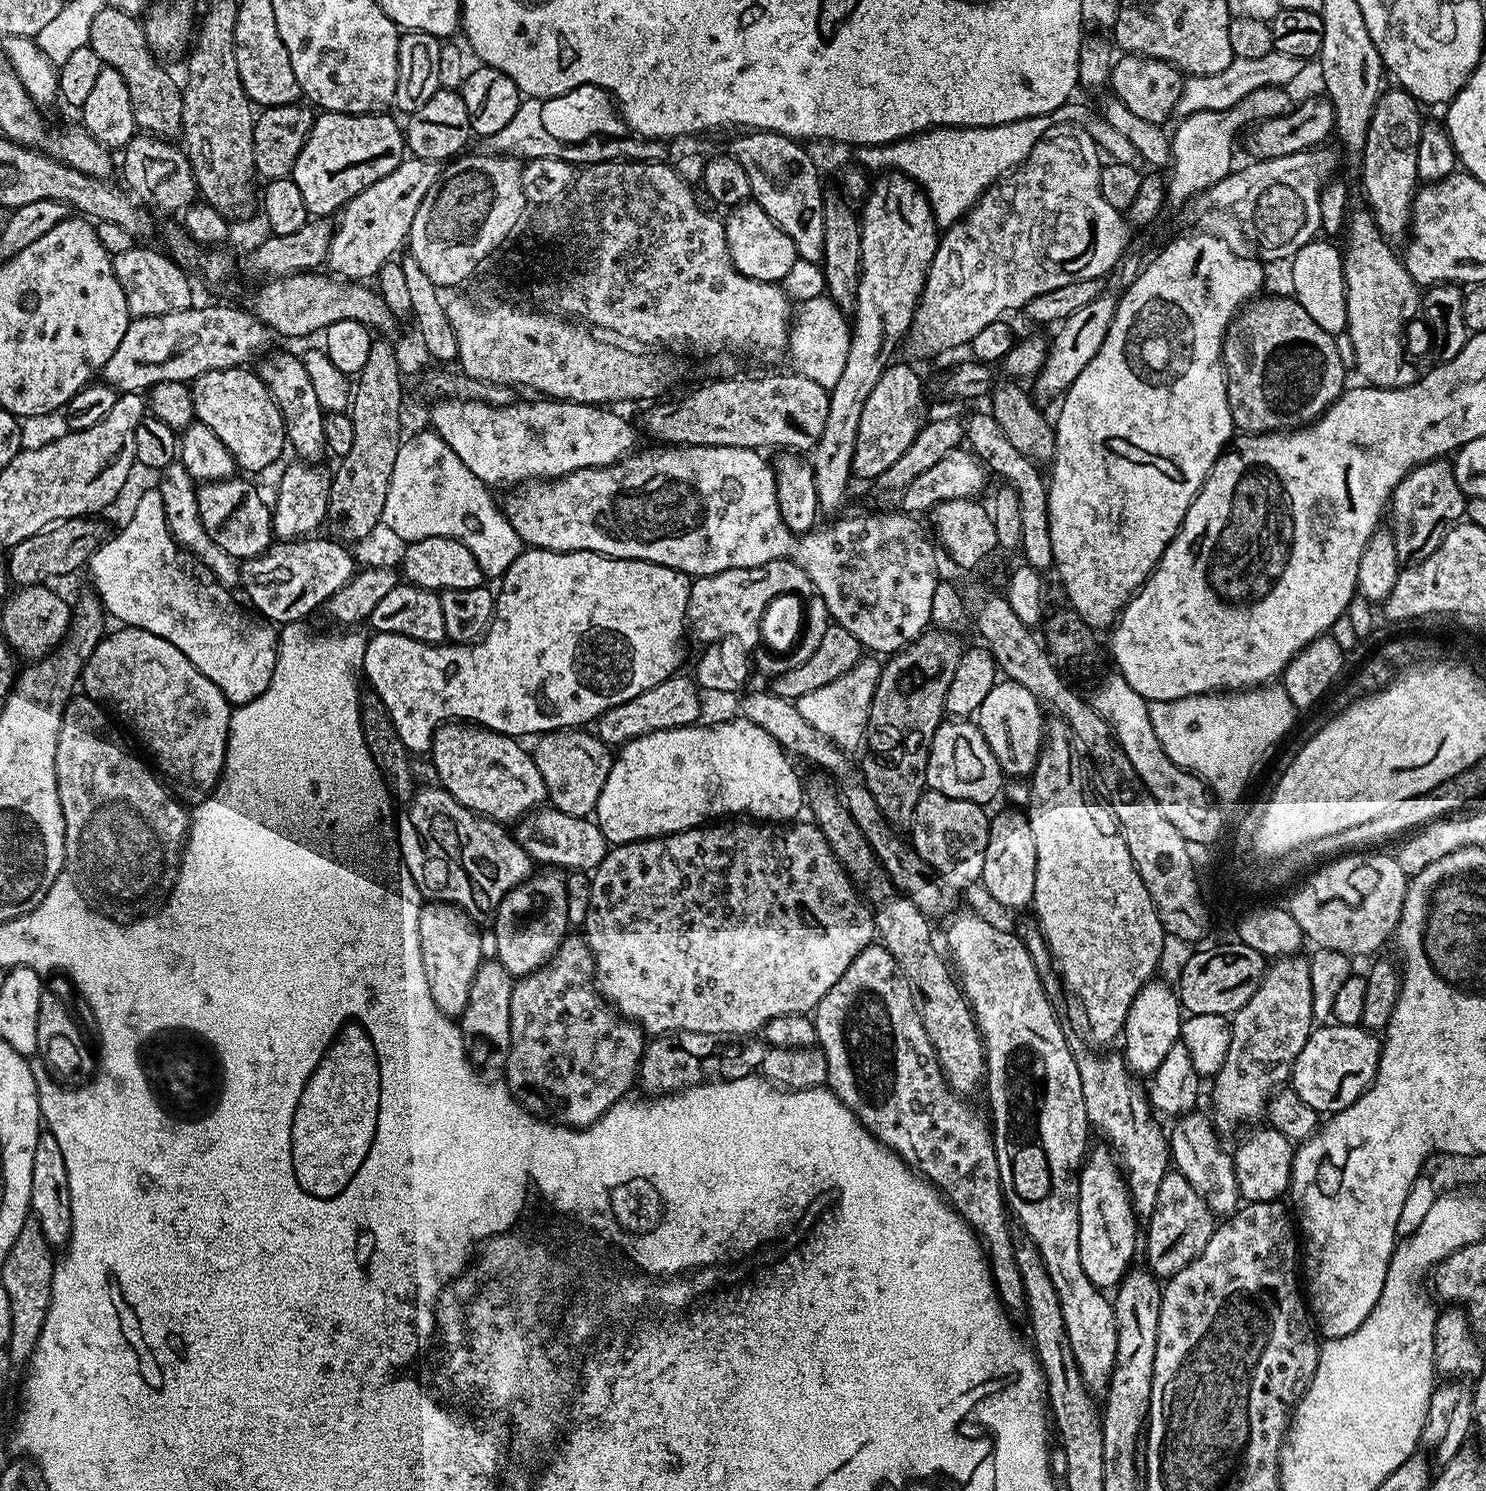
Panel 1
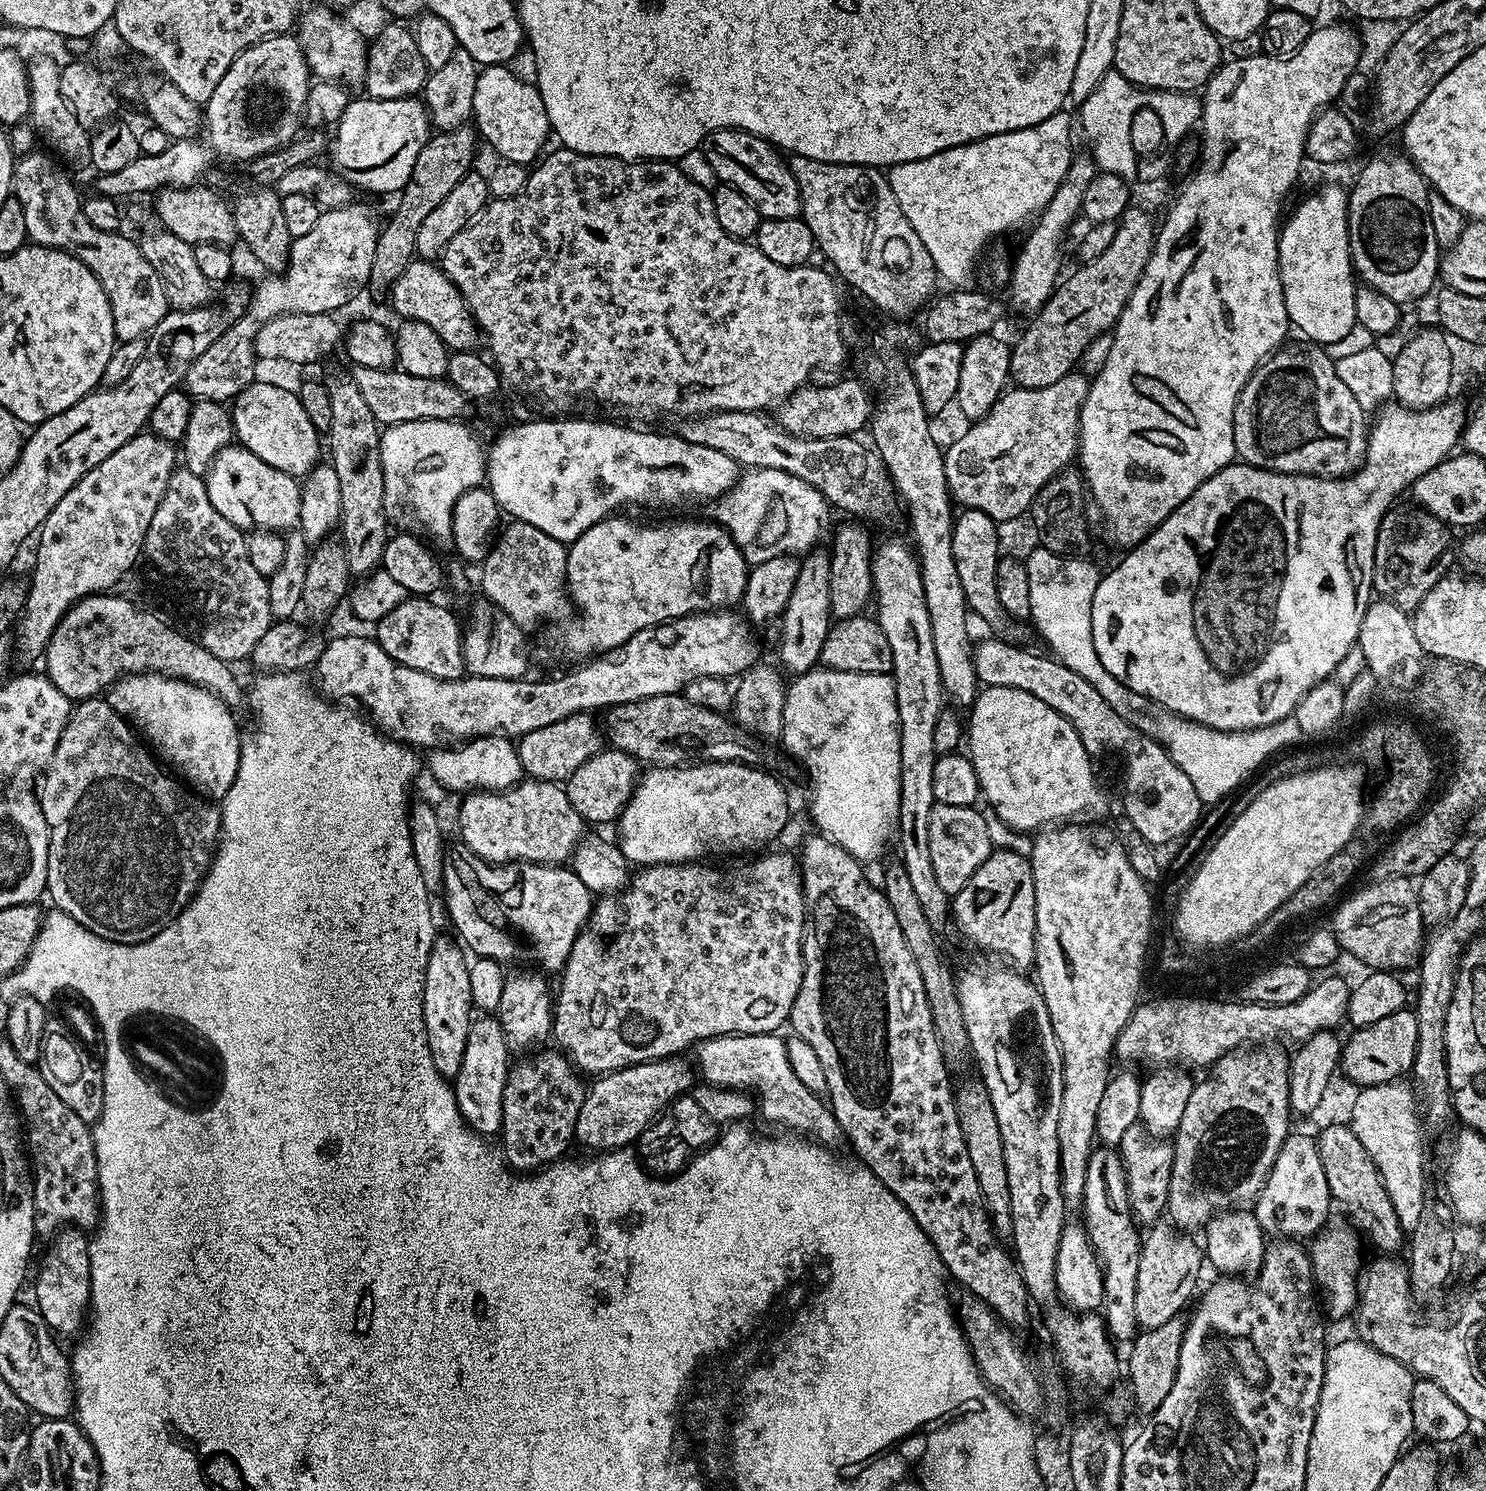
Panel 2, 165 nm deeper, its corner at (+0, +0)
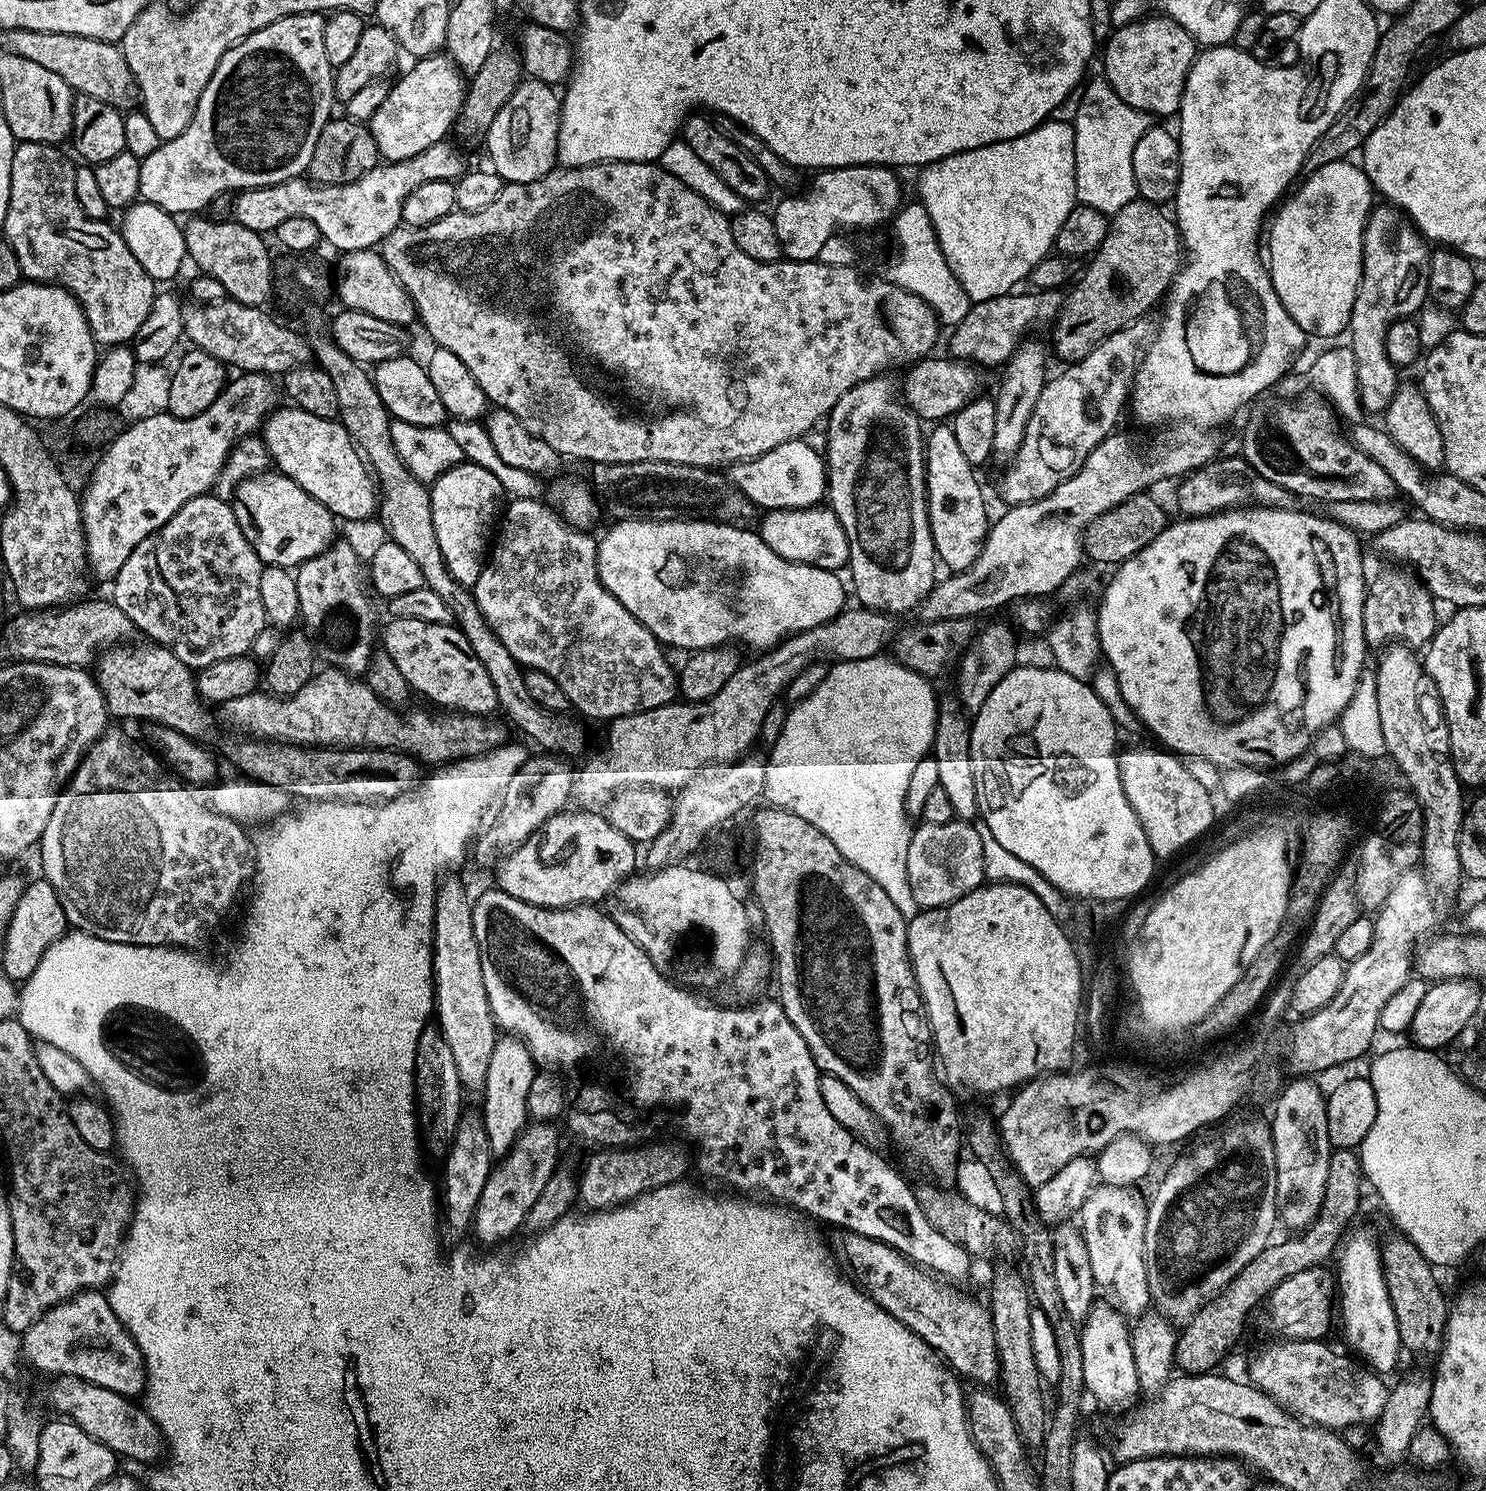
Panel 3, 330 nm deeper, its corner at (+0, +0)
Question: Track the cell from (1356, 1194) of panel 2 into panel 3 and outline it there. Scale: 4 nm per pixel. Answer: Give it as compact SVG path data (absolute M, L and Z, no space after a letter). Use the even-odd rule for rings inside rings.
M1397 1237L1383 1243L1381 1256L1387 1293L1390 1294L1390 1302L1398 1321L1401 1347L1407 1353L1410 1351L1418 1356L1435 1357L1439 1355L1443 1344L1450 1306L1436 1278L1435 1268L1426 1262L1421 1251L1407 1237Z

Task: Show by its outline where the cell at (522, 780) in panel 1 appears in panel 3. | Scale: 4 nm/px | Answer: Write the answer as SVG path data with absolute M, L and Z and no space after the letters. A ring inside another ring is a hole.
M565 810L550 817L537 832L530 834L530 838L526 838L526 842L519 844L513 852L508 853L499 861L498 867L495 869L495 871L497 870L495 887L522 902L530 902L539 908L575 908L578 904L595 905L597 902L603 901L622 881L627 880L629 876L637 871L636 848L637 845L630 838L626 838L626 834L622 834L622 830L614 830L614 826L610 826L607 815L596 810Z

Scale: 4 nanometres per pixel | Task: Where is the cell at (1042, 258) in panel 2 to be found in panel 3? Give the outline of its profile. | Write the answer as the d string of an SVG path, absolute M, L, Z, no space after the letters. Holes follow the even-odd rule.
M1025 339L1016 348L1008 363L1003 365L998 392L994 394L995 420L992 457L993 461L1002 464L1001 466L1009 465L1014 460L1023 441L1034 406L1036 406L1036 402L1038 402L1038 398L1048 381L1048 373L1046 374L1047 349L1042 349L1041 344L1032 339Z

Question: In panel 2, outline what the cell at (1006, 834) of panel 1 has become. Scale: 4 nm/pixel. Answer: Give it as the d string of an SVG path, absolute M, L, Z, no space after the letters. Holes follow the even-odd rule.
M993 850L986 858L984 864L974 870L974 874L962 886L959 893L953 895L950 900L950 916L954 921L956 919L956 928L973 944L976 948L985 948L988 952L997 952L1005 961L1011 962L1017 969L1024 970L1035 961L1036 958L1036 907L1034 906L1034 874L1032 873L1032 862L1027 855L1019 856L1013 850Z

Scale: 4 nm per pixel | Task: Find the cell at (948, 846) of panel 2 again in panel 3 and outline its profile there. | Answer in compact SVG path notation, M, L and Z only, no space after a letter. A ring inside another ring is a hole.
M969 821L919 823L907 847L907 877L919 909L940 908L985 883L985 854L979 827Z

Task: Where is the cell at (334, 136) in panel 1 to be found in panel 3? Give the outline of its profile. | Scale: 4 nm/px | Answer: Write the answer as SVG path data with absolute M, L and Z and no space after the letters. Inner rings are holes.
M447 55L417 59L413 68L389 87L385 101L370 119L372 137L385 161L405 160L422 154L453 131L464 101L466 80Z

